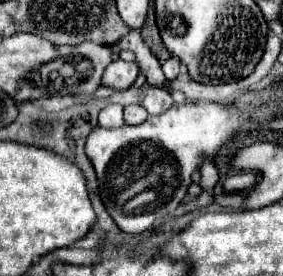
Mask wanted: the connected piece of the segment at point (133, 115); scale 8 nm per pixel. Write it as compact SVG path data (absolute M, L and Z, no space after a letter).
M128 105L124 107L124 123L126 125L140 125L148 117L146 109L142 105Z

